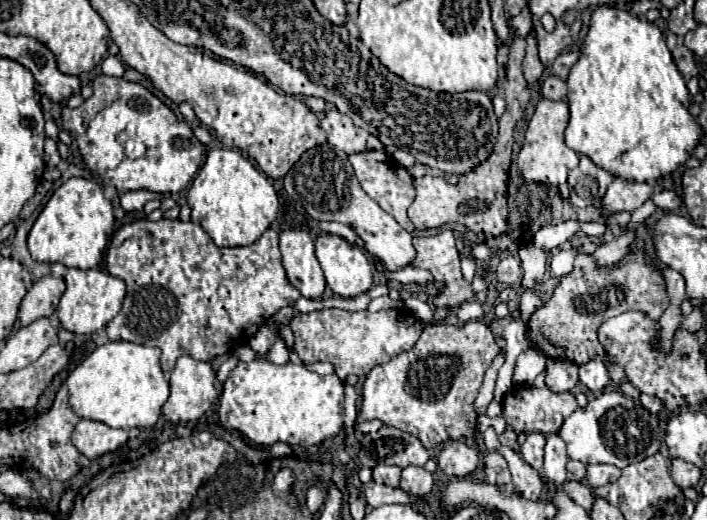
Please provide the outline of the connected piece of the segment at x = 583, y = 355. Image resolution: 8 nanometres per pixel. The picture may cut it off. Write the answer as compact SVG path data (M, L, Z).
M639 246L639 256L631 252L613 266L597 266L593 254L577 252L573 272L559 280L551 300L537 308L529 318L527 338L535 348L539 348L541 342L541 350L547 358L567 358L575 364L585 364L603 354L597 340L597 328L605 320L627 310L641 310L653 320L659 320L667 306L669 298L665 294L661 270L643 246Z

